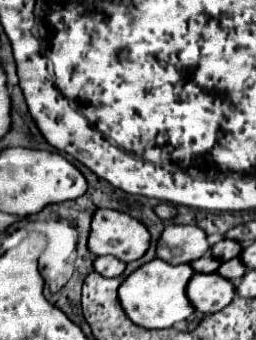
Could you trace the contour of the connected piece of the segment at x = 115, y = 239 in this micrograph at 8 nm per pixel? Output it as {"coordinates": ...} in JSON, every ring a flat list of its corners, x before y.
{"coordinates":[[96,209,92,215,88,249,94,255,112,255,128,263,140,259,148,245,148,229,134,217,112,209]]}

